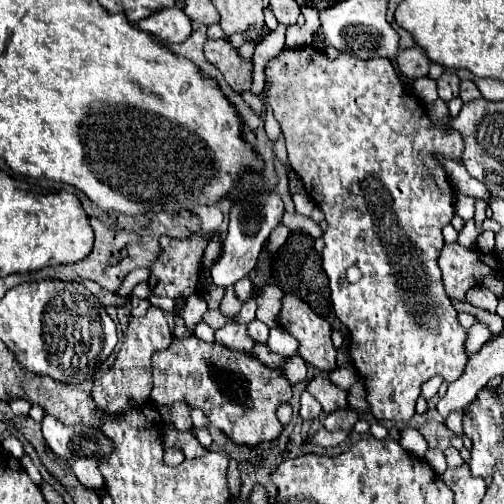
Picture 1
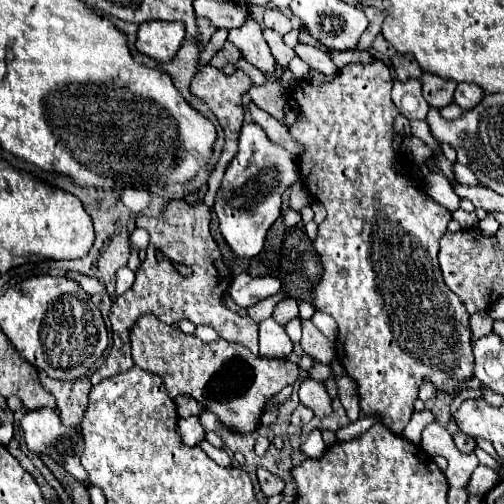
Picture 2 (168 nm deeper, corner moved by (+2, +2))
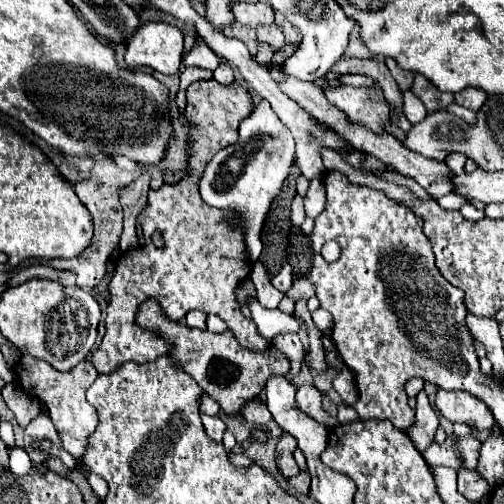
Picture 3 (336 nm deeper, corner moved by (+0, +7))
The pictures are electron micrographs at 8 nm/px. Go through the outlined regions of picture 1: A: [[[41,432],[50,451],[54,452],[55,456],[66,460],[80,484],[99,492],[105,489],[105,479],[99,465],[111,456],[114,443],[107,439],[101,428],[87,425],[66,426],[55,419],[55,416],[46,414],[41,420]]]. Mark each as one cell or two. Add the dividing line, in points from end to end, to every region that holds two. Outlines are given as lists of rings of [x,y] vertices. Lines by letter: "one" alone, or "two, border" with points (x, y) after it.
A: one

